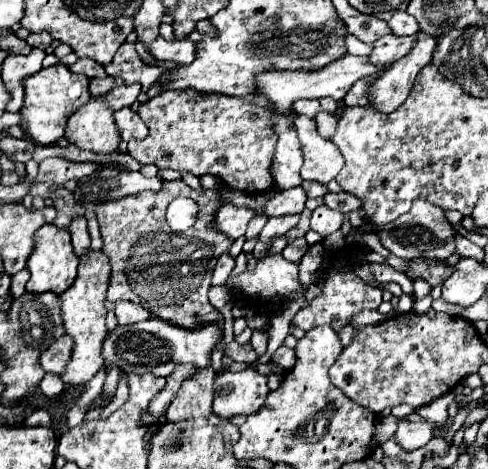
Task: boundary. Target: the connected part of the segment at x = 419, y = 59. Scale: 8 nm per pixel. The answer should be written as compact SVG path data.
M420 31L416 39L416 47L412 47L412 51L404 55L404 59L398 59L396 63L392 63L376 79L376 83L370 89L370 103L378 111L398 109L410 95L410 89L420 69L432 61L434 49L436 49L436 37Z

